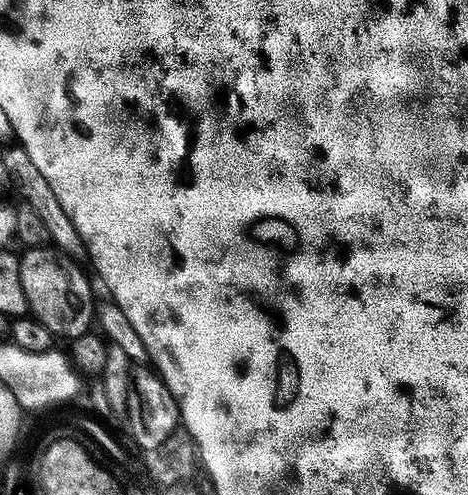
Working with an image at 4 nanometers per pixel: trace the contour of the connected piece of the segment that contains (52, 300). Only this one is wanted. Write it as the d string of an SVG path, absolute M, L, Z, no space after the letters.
M51 246L29 248L22 254L17 265L18 289L25 304L31 307L30 315L44 324L52 337L64 336L67 342L92 331L97 309L95 292L91 289L92 277L87 277L70 256Z

